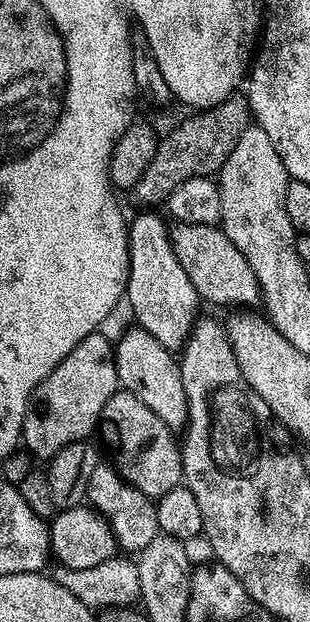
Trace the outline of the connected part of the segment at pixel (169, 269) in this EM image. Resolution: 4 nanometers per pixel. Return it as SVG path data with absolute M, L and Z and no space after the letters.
M142 210L135 220L133 217L129 221L130 269L124 300L127 305L130 303L130 308L138 319L135 320L137 327L148 330L148 334L152 334L160 346L178 354L186 347L188 338L200 319L200 297L172 250L168 224L154 212L157 211Z

